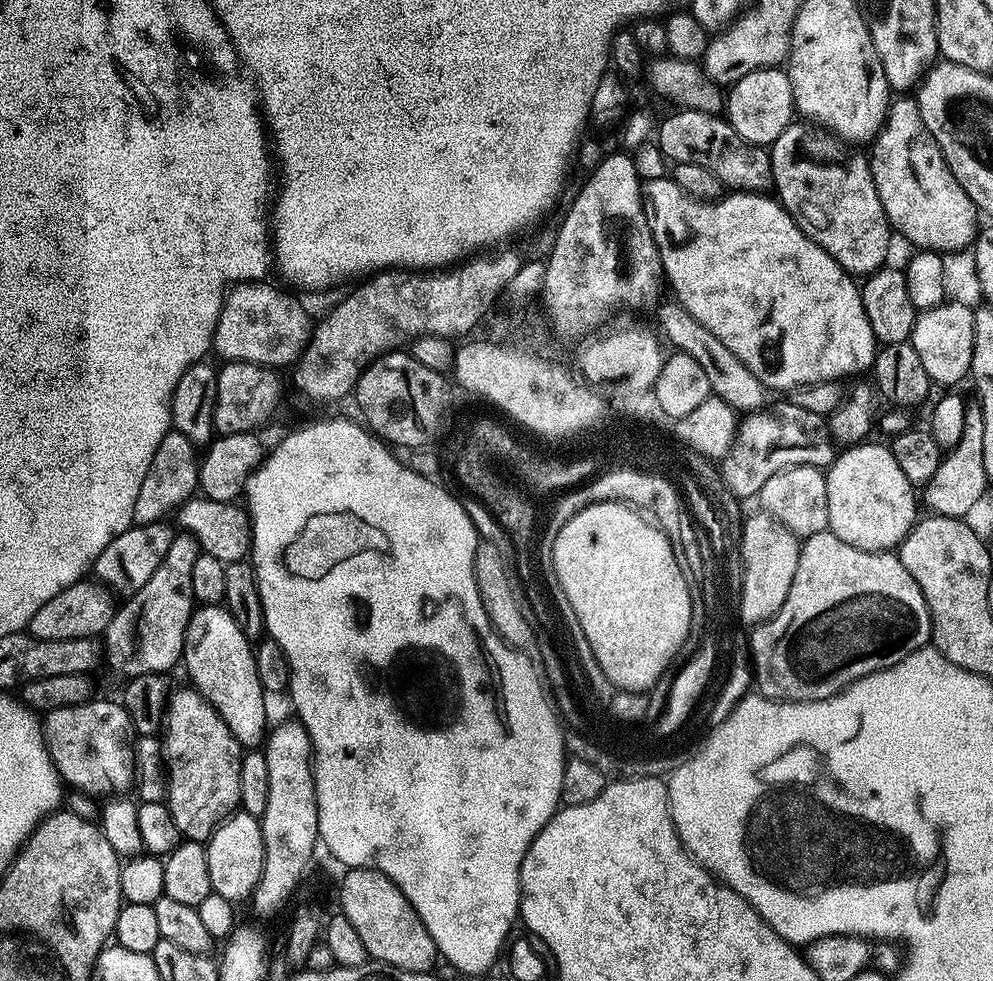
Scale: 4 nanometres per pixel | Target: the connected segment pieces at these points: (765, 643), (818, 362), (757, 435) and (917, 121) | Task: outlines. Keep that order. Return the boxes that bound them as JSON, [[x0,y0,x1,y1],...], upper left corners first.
[[750,530,932,700],[642,175,878,390],[720,402,838,498],[871,99,977,254]]

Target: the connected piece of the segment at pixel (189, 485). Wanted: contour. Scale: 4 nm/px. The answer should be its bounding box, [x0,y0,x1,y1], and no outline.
[133,430,199,524]

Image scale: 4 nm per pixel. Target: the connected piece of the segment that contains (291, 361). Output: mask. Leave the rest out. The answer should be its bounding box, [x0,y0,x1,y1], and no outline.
[212,282,314,366]

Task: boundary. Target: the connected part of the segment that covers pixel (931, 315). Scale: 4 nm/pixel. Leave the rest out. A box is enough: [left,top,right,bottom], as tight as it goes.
[910,302,974,386]

